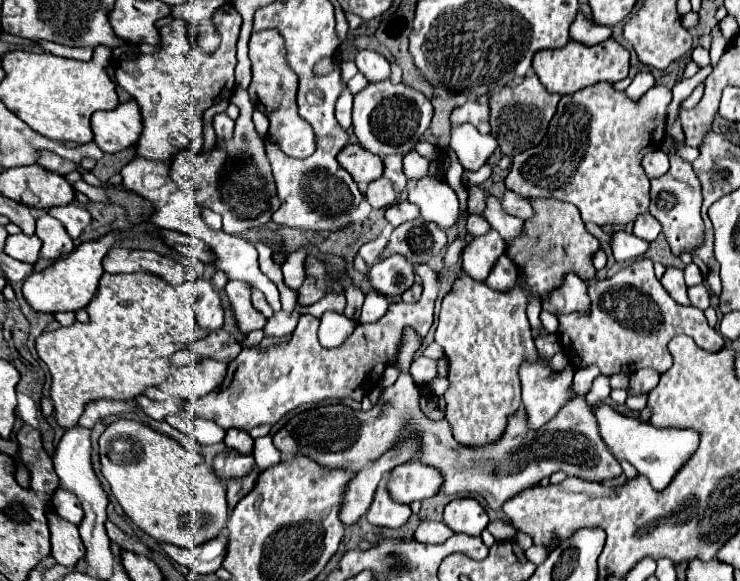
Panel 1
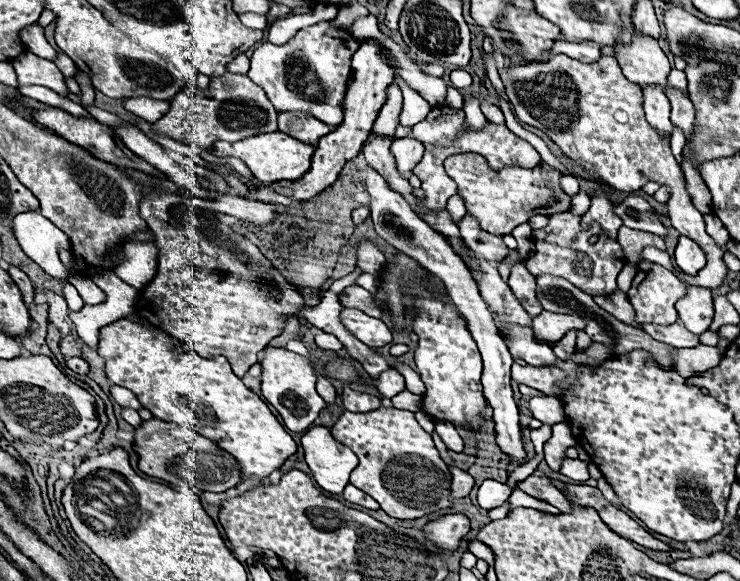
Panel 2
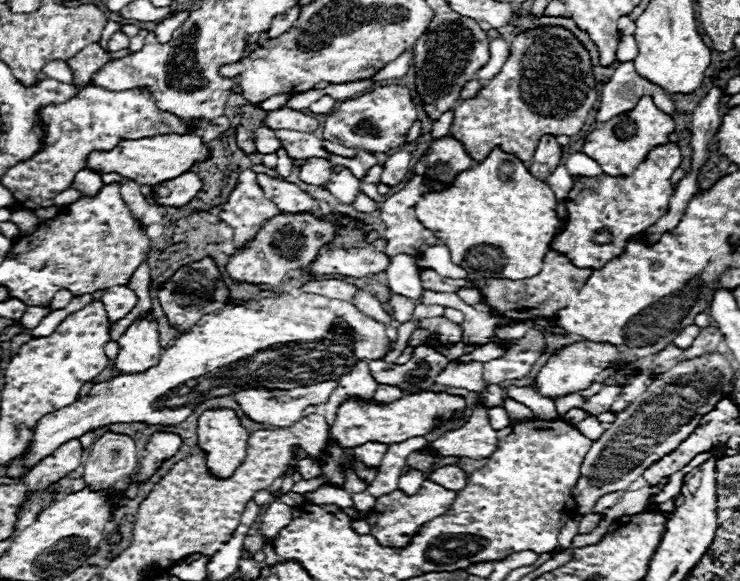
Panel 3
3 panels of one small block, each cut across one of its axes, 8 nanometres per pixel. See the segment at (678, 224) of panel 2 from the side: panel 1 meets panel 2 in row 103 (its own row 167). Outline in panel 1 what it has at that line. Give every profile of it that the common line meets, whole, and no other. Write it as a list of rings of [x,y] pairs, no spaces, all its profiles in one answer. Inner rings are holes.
[[[610,82],[594,84],[578,90],[576,94],[562,96],[544,140],[538,146],[514,156],[510,172],[504,180],[506,188],[528,198],[558,198],[572,202],[580,210],[584,224],[592,222],[598,226],[626,226],[628,222],[634,222],[638,214],[648,210],[650,202],[650,186],[646,186],[646,174],[640,160],[646,152],[660,148],[660,140],[664,138],[666,106],[670,100],[672,92],[666,86],[654,86],[634,102],[622,92],[616,92]]]

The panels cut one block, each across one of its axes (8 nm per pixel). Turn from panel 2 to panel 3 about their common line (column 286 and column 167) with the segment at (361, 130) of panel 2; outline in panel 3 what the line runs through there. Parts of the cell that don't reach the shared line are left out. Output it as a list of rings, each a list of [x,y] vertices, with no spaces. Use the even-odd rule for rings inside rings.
[[[186,172],[174,180],[156,184],[152,192],[156,204],[160,206],[184,206],[198,194],[200,188],[202,188],[202,180],[194,172]]]

